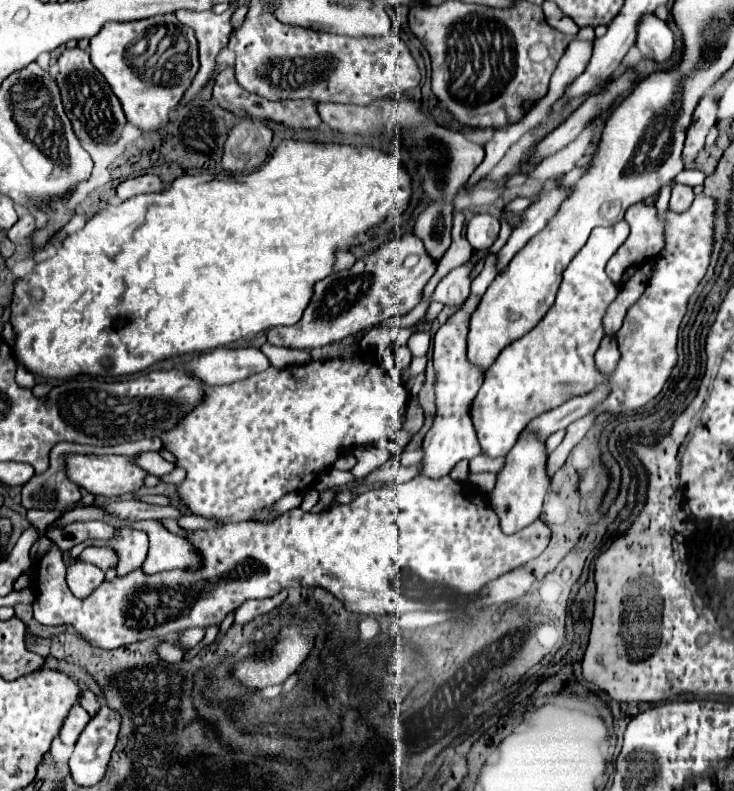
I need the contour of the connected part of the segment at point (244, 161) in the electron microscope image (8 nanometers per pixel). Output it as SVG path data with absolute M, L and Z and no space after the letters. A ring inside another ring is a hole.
M244 118L228 134L222 168L230 174L254 172L266 160L272 144L272 132L262 124Z

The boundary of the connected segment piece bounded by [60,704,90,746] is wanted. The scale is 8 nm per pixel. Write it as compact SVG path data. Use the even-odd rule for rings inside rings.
M80 704L74 706L74 708L70 710L66 722L64 722L64 728L60 730L60 740L62 740L66 746L74 746L76 740L78 740L78 736L80 736L80 732L82 732L84 726L88 724L88 720L90 720L88 712L84 712L84 708L82 708Z

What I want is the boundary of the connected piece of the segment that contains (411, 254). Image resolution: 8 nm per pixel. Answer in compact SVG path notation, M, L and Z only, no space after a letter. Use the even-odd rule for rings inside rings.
M404 234L404 238L388 240L370 254L356 260L350 270L332 272L324 280L314 284L314 296L304 308L300 322L286 328L268 330L268 342L288 348L324 348L340 344L342 340L360 334L388 318L404 316L420 300L422 290L436 272L436 260L428 256L424 244L416 234Z

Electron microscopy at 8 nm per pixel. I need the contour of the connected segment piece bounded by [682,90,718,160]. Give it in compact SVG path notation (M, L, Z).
M716 90L708 92L698 102L694 116L692 116L692 124L686 132L686 142L684 142L684 152L682 152L684 160L692 160L698 154L698 150L704 148L704 140L706 140L708 132L716 124L716 108L718 108Z

